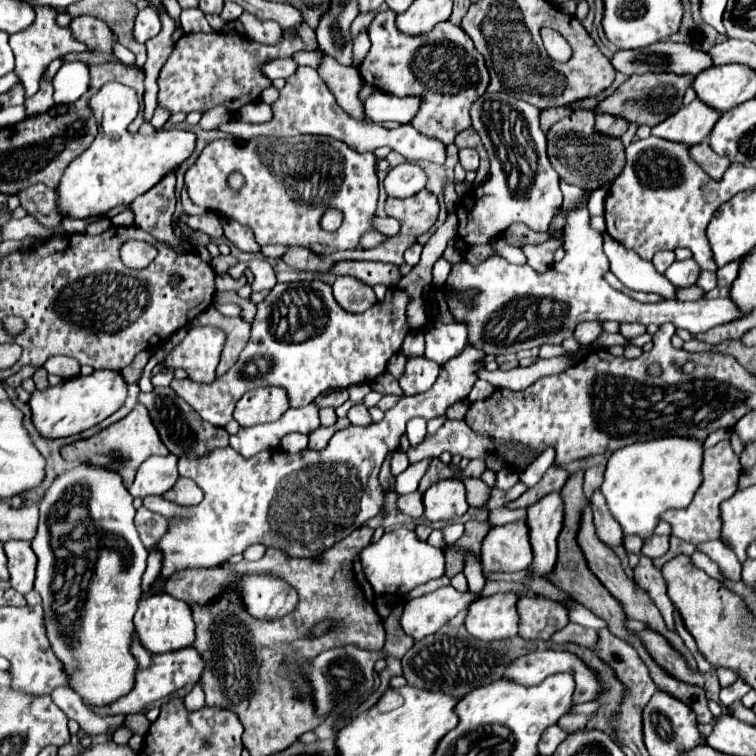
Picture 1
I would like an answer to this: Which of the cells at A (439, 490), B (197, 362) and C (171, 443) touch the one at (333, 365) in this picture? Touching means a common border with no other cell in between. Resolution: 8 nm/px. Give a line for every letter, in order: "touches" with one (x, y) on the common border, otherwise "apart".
A: apart
B: touches (201, 382)
C: touches (194, 409)

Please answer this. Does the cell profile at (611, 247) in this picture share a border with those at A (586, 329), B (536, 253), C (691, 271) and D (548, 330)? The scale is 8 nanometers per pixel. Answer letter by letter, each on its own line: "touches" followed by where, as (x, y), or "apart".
A: apart
B: apart
C: touches (669, 280)
D: touches (604, 253)

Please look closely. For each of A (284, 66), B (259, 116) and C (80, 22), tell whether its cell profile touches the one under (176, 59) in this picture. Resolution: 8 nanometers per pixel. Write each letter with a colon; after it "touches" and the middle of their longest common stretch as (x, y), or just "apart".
A: touches (271, 60)
B: touches (246, 104)
C: apart

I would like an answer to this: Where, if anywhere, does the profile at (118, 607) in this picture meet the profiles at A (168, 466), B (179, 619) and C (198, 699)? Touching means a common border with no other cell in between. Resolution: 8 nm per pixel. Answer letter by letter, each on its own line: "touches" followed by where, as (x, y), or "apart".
A: touches (130, 493)
B: touches (134, 614)
C: apart

